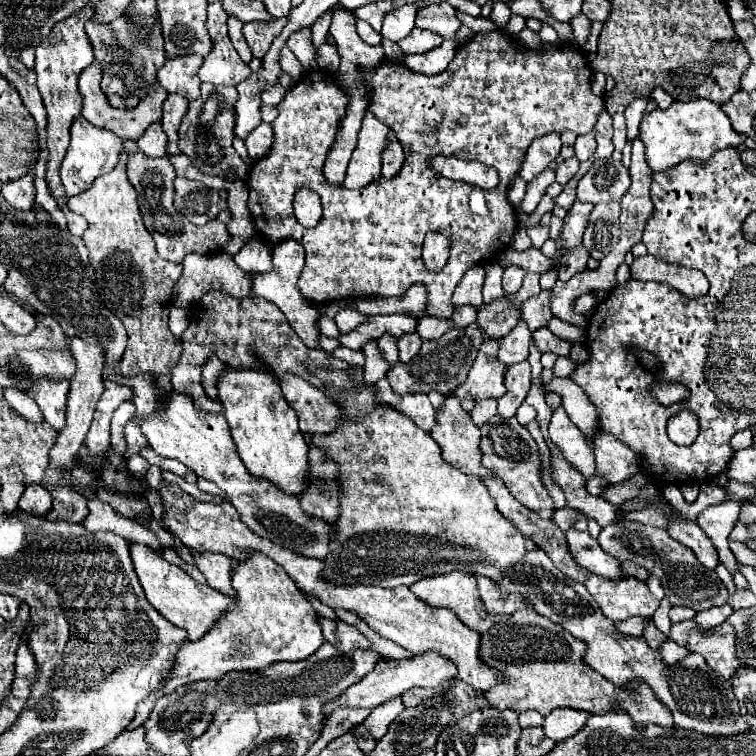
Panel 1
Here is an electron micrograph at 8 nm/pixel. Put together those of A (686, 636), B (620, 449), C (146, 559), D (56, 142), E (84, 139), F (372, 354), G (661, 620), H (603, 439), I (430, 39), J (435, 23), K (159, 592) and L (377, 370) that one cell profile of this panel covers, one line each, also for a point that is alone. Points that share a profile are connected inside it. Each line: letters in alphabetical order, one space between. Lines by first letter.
A
B H
C K
D
E
F L
G
I
J

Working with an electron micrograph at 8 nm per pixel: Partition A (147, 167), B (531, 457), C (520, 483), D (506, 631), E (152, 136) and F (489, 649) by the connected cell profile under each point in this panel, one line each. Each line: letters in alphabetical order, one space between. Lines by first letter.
A
B C
D F
E

